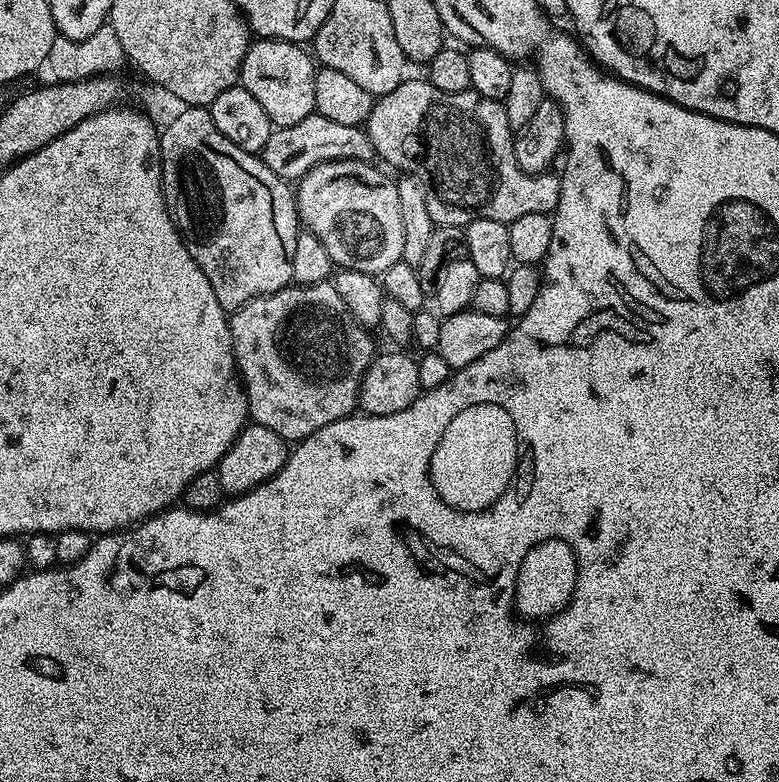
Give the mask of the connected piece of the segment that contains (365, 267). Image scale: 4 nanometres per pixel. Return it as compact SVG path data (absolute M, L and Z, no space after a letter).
M367 160L322 162L300 177L294 195L301 225L326 246L337 269L379 274L402 259L402 213L395 183L372 184L376 172L368 167Z

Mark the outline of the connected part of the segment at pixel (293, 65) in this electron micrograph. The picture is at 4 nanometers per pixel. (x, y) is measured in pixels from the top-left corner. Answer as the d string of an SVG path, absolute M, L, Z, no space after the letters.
M260 38L249 43L248 53L240 67L239 87L258 98L258 106L266 110L270 122L276 128L294 126L294 122L302 122L302 118L316 112L314 78L318 68L313 57L309 53L308 57L304 50L301 45L288 40Z

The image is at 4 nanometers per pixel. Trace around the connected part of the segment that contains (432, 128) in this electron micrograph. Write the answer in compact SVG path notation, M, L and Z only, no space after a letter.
M408 78L393 92L387 92L373 103L366 131L377 157L381 156L390 167L397 168L397 173L410 175L420 183L426 198L426 210L430 210L433 224L441 229L460 230L478 218L490 218L509 225L522 218L522 214L552 214L558 206L559 175L546 171L531 176L520 169L514 158L514 130L499 100L487 100L471 90L446 94L426 78Z

